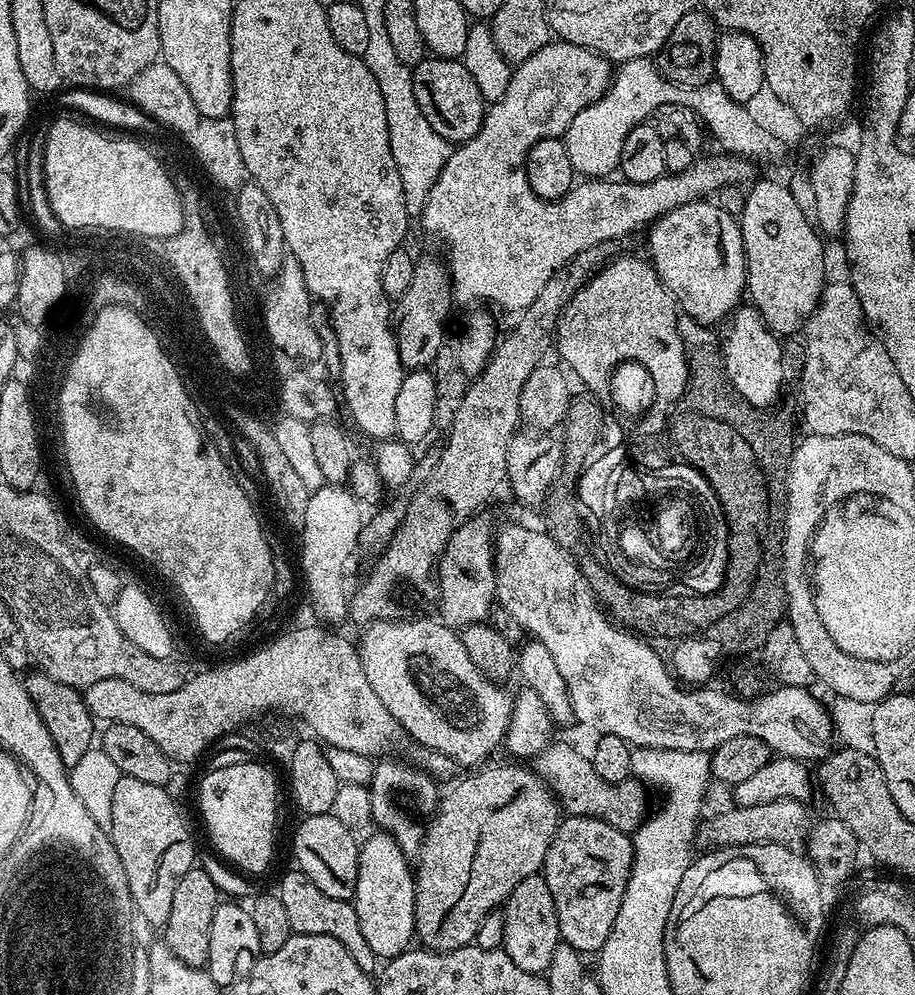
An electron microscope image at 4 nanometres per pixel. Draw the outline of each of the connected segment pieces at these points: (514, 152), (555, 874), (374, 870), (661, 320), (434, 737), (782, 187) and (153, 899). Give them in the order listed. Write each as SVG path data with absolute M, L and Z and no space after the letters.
M559 38L553 39L546 46L542 46L542 50L538 50L534 54L530 54L530 58L526 58L518 65L512 68L512 77L510 82L504 88L504 93L500 100L491 101L490 107L485 111L484 121L480 127L480 132L474 134L474 138L464 141L453 151L452 157L446 162L446 166L442 166L442 172L438 174L438 180L434 182L434 186L430 190L430 198L426 198L426 206L421 210L418 217L418 223L429 232L436 240L444 243L444 248L448 251L446 255L446 267L449 276L452 278L452 299L457 305L474 304L470 306L490 306L486 304L497 304L500 308L505 308L508 312L520 314L525 308L528 308L532 302L541 293L543 286L549 282L551 276L559 270L559 268L571 262L576 255L587 250L590 246L598 246L600 243L616 242L619 236L626 236L635 228L651 225L657 216L664 216L670 210L689 204L695 200L702 200L711 197L720 188L724 188L728 184L737 186L747 185L749 182L757 179L758 173L751 159L743 156L734 156L731 154L719 154L720 156L708 156L705 160L700 158L693 159L692 164L686 170L675 174L665 174L654 178L654 182L649 184L629 184L627 182L619 182L620 184L608 184L612 182L600 182L596 188L596 196L592 196L588 200L588 212L584 208L568 208L569 201L562 200L543 200L538 198L538 194L534 194L534 190L530 190L530 182L526 178L526 170L524 163L528 157L529 150L540 140L551 140L553 138L563 137L567 132L570 122L574 122L574 117L586 110L586 106L596 104L598 98L602 98L602 94L607 90L612 82L614 75L613 65L605 56L600 56L593 48L586 46L574 46L570 42Z
M565 815L546 850L542 875L554 898L554 910L558 914L560 939L581 954L599 953L600 947L614 930L614 918L618 918L618 906L622 906L622 894L626 894L626 882L632 869L632 838L627 832L614 830L601 820L585 816Z
M379 830L373 833L368 841L360 844L358 886L354 903L358 922L362 922L362 934L370 950L374 950L378 958L391 958L409 951L414 944L416 881L409 857L400 849L395 838Z
M619 256L608 260L604 267L594 273L570 298L557 322L554 349L556 348L557 354L565 360L563 363L567 371L573 377L576 375L596 396L608 398L611 394L612 371L620 363L633 360L641 363L650 372L656 387L656 395L661 401L683 401L684 393L688 390L689 353L686 348L684 352L685 337L682 335L682 328L678 326L679 305L647 259Z
M409 618L407 620L373 620L371 624L363 629L364 632L358 639L358 651L360 653L360 661L362 662L362 670L366 670L366 679L370 682L374 694L378 694L378 699L382 701L382 706L386 706L386 710L390 710L390 714L394 714L394 718L404 727L404 731L409 737L422 748L429 748L435 752L446 754L457 765L460 764L476 764L472 766L480 766L485 763L484 760L491 754L495 748L499 749L504 742L506 734L506 726L510 722L510 710L512 709L512 696L510 692L504 689L499 683L487 680L485 676L478 670L478 666L474 666L470 654L466 654L466 646L460 640L460 633L457 629L448 627L447 624L439 619L420 620L424 618Z
M763 178L747 189L738 223L746 260L746 296L751 307L758 309L769 328L781 337L799 333L824 293L821 233L806 222L787 183Z
M121 775L114 790L114 810L110 839L118 858L122 858L122 870L126 870L135 914L148 924L163 926L170 918L170 906L174 906L174 890L182 878L197 863L196 844L192 832L180 813L169 789L162 785L150 785L141 779Z

